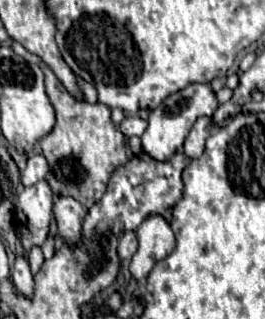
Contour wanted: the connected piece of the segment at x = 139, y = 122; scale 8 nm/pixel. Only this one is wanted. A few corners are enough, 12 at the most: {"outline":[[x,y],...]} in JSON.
{"outline":[[129,115],[119,125],[127,137],[141,137],[147,121]]}

